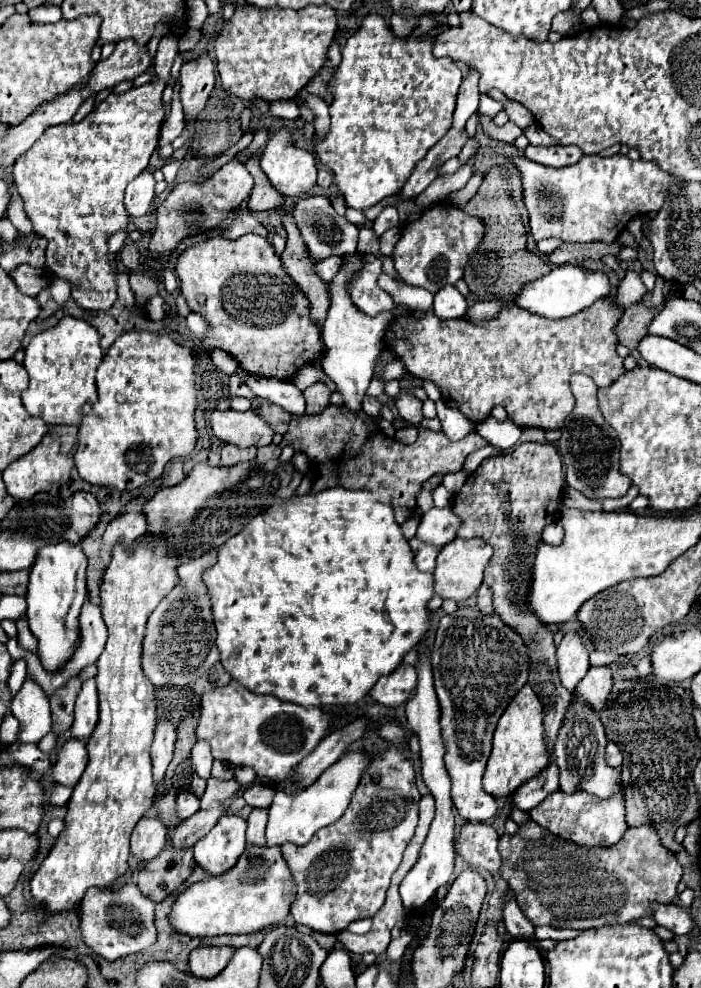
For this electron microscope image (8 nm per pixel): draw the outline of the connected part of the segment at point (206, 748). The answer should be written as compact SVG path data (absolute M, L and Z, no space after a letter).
M196 741L194 749L192 749L192 767L202 779L210 777L212 761L214 759L212 759L212 753L210 753L210 745L206 745L206 741Z

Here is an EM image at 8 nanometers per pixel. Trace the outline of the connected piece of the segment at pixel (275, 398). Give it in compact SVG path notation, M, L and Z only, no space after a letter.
M238 369L238 375L244 379L244 383L264 401L280 405L290 415L302 415L304 413L304 393L290 381L270 381L266 377L250 377L250 373L242 373Z

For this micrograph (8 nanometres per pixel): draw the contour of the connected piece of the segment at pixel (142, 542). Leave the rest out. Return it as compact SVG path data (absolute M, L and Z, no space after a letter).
M142 537L132 547L116 545L104 573L100 607L110 637L96 663L100 721L86 743L86 771L66 805L66 827L30 879L32 897L48 915L62 911L78 913L90 887L110 889L112 881L128 871L130 833L152 805L154 777L150 745L156 727L156 705L154 685L146 681L140 665L142 637L150 613L178 583L176 563L178 559L168 555L166 541L160 537Z

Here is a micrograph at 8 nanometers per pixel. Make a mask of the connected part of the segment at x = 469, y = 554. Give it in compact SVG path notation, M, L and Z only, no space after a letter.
M456 537L448 545L444 545L442 553L436 561L436 571L434 571L436 595L440 595L442 599L452 599L452 601L464 601L470 595L474 595L478 591L478 587L482 585L482 571L484 571L486 563L490 561L490 557L492 557L492 549L482 539Z

